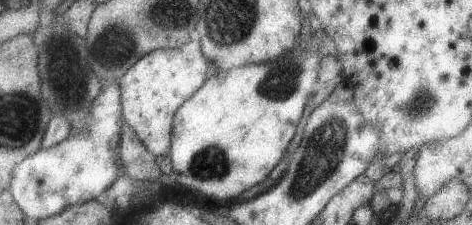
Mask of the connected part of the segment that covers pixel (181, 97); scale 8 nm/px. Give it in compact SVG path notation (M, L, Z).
M195 35L182 47L150 52L140 63L135 63L123 78L117 79L123 91L125 121L133 127L145 147L157 158L170 155L177 111L208 82L211 75L207 69L209 61L203 55L199 37Z

